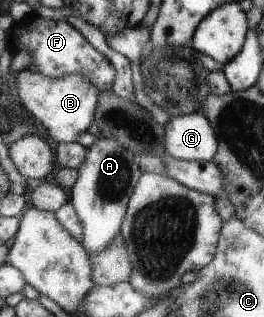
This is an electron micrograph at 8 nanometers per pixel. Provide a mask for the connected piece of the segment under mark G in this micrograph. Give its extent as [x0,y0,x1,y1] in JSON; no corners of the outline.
[162,110,218,161]

